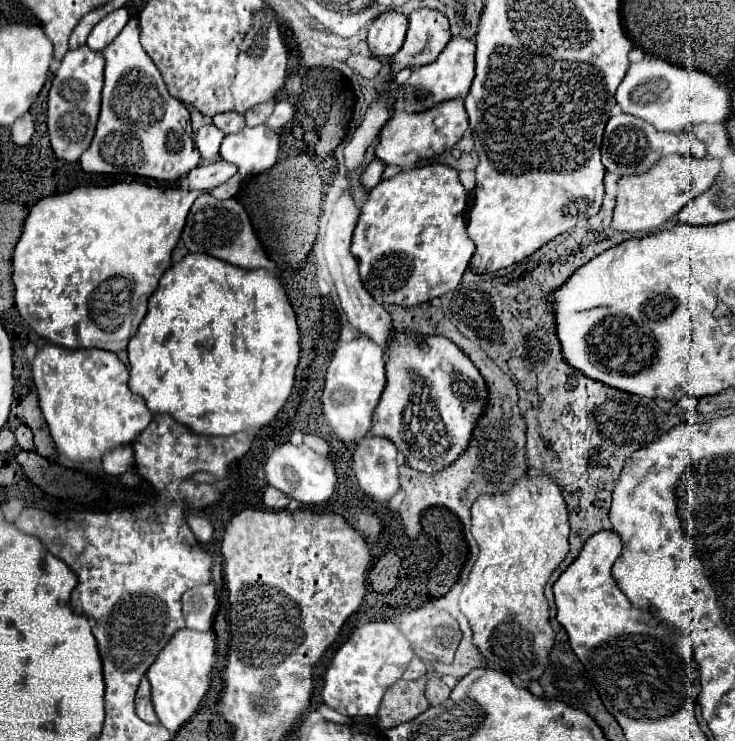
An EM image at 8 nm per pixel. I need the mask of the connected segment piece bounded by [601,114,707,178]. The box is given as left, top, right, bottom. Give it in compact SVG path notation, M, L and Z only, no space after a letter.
M619 114L613 116L603 134L603 144L601 144L601 156L603 156L603 166L607 172L623 178L623 176L637 176L649 170L659 162L659 158L671 156L671 154L685 154L693 158L705 158L705 144L699 142L693 134L689 132L659 132L655 130L649 122L631 116L631 114Z

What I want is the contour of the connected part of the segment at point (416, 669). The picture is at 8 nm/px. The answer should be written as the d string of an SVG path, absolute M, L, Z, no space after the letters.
M415 656L415 658L411 660L411 664L409 664L409 668L405 670L403 678L405 678L405 680L417 680L417 678L421 678L421 676L425 676L425 674L427 674L427 668L425 668L423 660Z

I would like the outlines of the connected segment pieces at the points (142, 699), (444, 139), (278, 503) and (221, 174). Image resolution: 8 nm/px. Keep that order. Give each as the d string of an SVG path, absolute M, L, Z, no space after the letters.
M143 676L141 678L141 684L139 684L139 690L137 690L137 696L135 696L135 710L137 710L137 716L149 724L157 724L157 716L155 716L155 710L153 710L153 704L151 704L151 686L147 682L147 678Z
M463 100L441 102L435 108L431 108L427 112L419 112L419 114L395 112L393 118L385 124L385 128L379 134L379 142L375 146L375 158L387 166L399 166L403 172L407 172L419 160L439 156L445 150L453 148L461 140L461 136L467 128L469 128L469 124L467 124Z
M269 486L269 488L265 490L265 494L263 494L263 502L265 502L267 506L271 506L271 508L285 508L285 506L289 506L291 498L289 498L287 494L283 494L281 490Z
M217 160L205 166L197 166L195 170L191 170L185 176L185 184L187 190L199 190L203 194L209 194L209 190L225 184L233 174L235 174L235 166L231 166L225 160Z

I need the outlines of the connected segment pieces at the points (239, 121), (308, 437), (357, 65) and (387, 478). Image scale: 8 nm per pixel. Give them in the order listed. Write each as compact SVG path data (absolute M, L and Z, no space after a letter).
M225 112L225 114L217 114L213 118L213 124L223 130L225 134L237 134L239 130L245 128L245 116L237 114L237 112Z
M305 434L303 440L306 446L320 454L328 455L330 452L328 442L315 434Z
M349 56L347 58L347 66L351 66L355 72L359 72L363 78L375 78L379 74L379 70L383 68L383 62L369 56L369 58L363 58L363 56Z
M371 432L355 444L353 472L359 488L375 502L387 504L399 490L397 448L389 438L372 436Z

